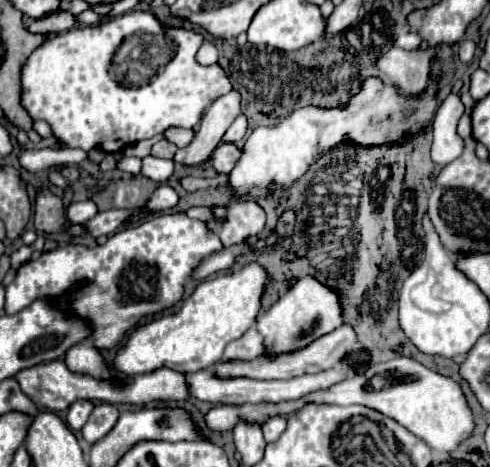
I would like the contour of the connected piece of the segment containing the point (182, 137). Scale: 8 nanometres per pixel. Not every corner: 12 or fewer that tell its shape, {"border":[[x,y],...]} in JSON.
{"border":[[167,130],[165,138],[177,148],[195,140],[193,130]]}

